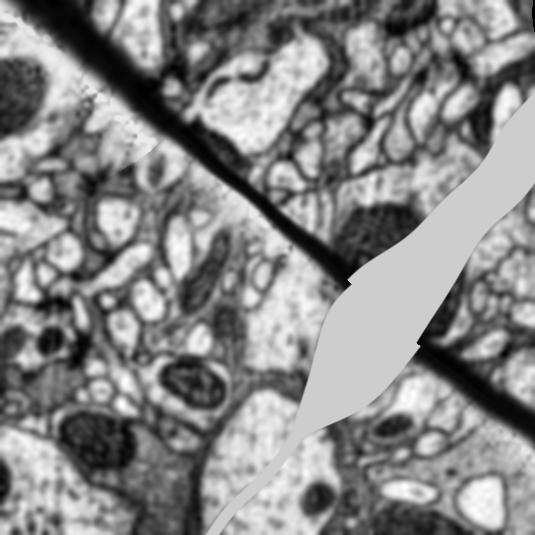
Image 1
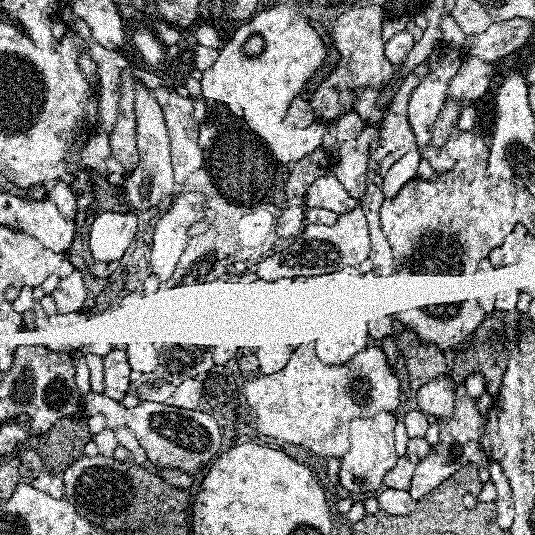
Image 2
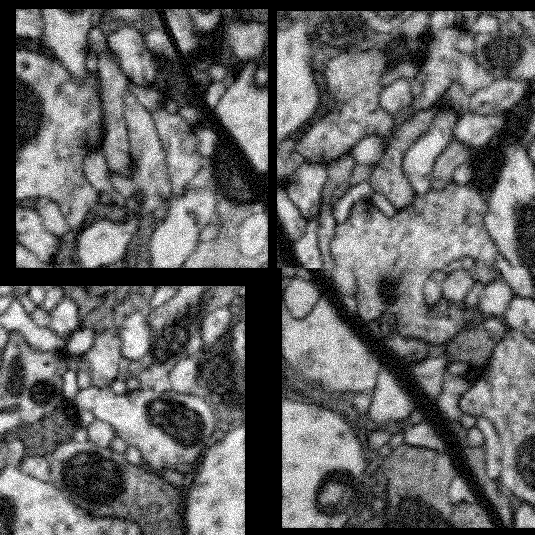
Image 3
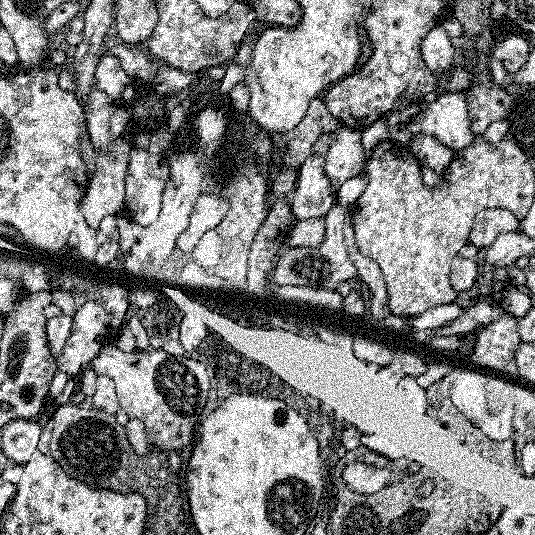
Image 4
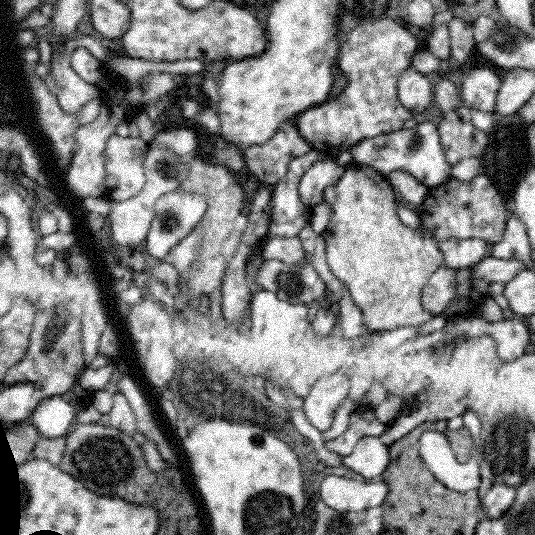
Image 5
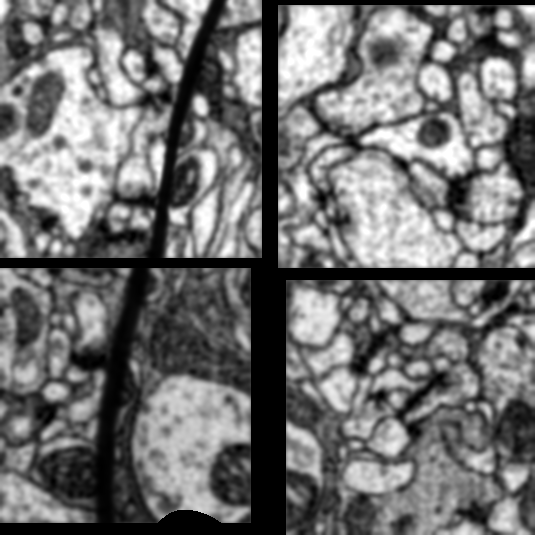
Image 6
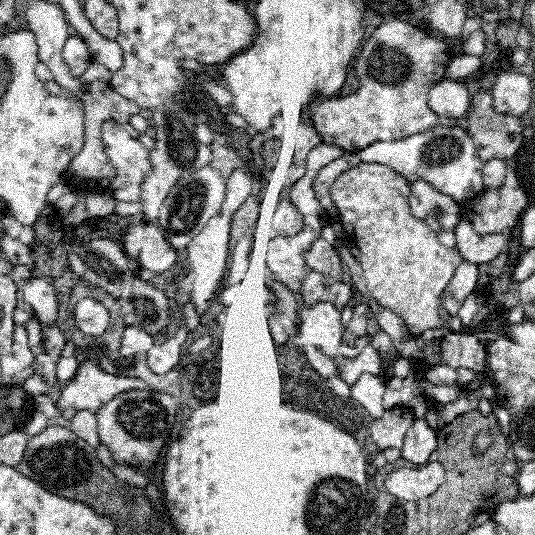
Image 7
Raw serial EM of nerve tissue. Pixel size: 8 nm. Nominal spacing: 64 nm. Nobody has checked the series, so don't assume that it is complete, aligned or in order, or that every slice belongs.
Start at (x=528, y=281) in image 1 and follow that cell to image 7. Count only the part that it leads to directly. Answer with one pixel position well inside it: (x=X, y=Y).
(x=477, y=249)

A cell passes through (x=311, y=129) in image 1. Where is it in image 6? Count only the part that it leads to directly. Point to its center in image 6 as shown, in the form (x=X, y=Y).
(x=319, y=170)

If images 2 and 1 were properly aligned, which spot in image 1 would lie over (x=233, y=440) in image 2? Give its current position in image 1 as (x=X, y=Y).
(x=242, y=387)

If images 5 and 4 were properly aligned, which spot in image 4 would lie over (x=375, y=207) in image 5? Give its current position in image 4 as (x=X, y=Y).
(x=400, y=183)

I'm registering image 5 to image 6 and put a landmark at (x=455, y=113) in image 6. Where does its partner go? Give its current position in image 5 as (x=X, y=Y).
(x=434, y=128)

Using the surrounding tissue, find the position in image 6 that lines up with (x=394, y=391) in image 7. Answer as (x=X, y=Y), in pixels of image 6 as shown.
(x=364, y=383)

